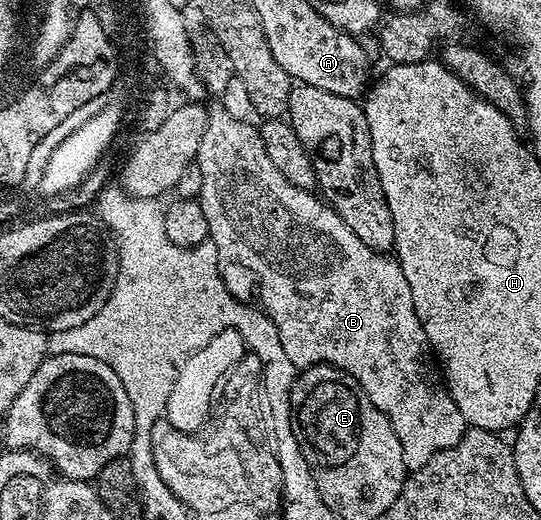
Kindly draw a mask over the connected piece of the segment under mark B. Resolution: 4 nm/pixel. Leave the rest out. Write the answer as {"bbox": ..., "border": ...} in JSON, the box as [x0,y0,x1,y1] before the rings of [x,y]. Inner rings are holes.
{"bbox":[196,111,468,470],"border":[[[211,111],[206,118],[206,129],[200,138],[196,157],[196,166],[200,170],[200,182],[202,183],[196,199],[201,204],[204,218],[210,227],[208,240],[209,243],[216,246],[218,271],[222,273],[223,282],[231,292],[243,294],[242,292],[253,290],[255,280],[258,283],[258,296],[262,299],[261,311],[265,312],[270,317],[270,321],[277,326],[280,342],[284,345],[284,351],[288,354],[289,360],[294,363],[295,369],[311,368],[313,364],[331,364],[334,368],[344,370],[352,378],[356,378],[364,394],[372,398],[372,406],[376,406],[376,410],[383,412],[388,422],[392,422],[392,430],[396,430],[396,438],[400,438],[407,469],[413,470],[424,466],[424,462],[428,462],[428,458],[432,458],[440,450],[448,450],[448,446],[456,446],[456,442],[460,442],[460,438],[468,431],[468,425],[464,414],[460,414],[456,402],[450,396],[450,389],[444,383],[444,376],[439,365],[435,361],[434,364],[430,361],[430,356],[432,357],[430,339],[424,334],[424,326],[420,326],[420,318],[416,318],[412,289],[408,286],[408,278],[404,278],[404,270],[398,265],[393,255],[372,250],[372,246],[364,246],[364,242],[360,242],[360,238],[356,238],[352,230],[348,230],[346,223],[334,213],[333,208],[319,199],[313,191],[298,189],[290,185],[285,180],[284,174],[276,170],[272,158],[268,158],[268,150],[264,150],[261,131],[255,125],[253,128],[252,125],[250,120],[237,120],[226,111]],[[309,256],[310,264],[302,264],[302,260],[308,259]]]}

